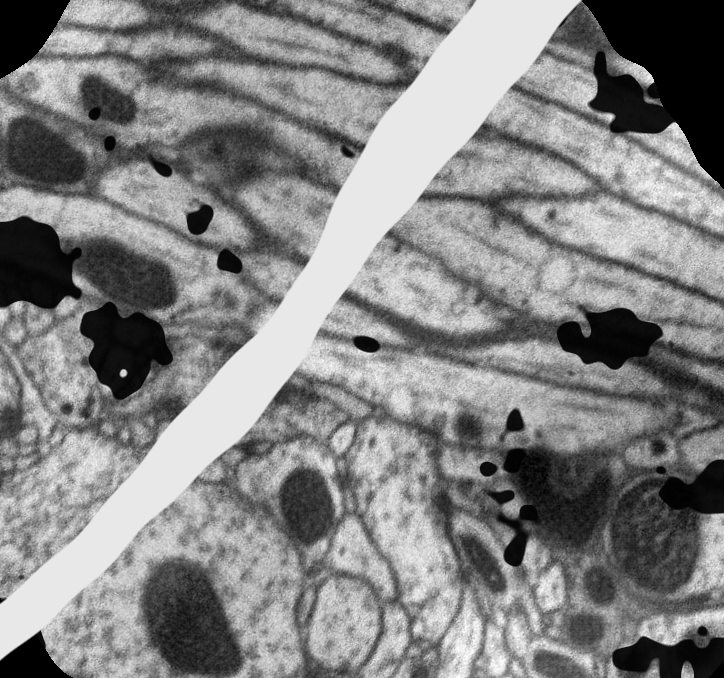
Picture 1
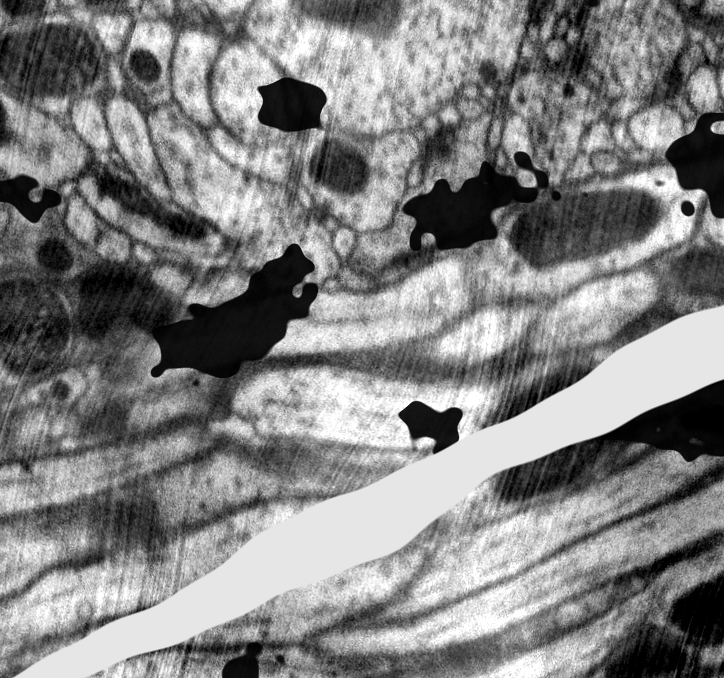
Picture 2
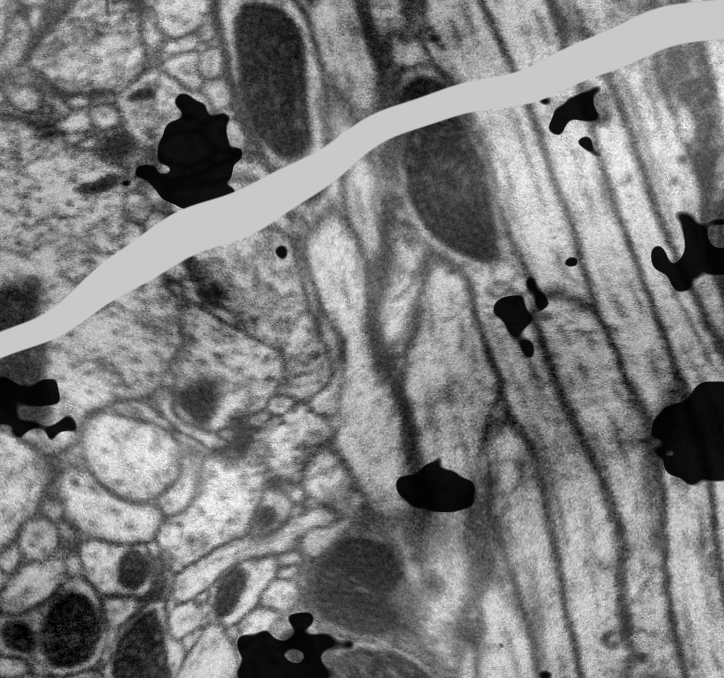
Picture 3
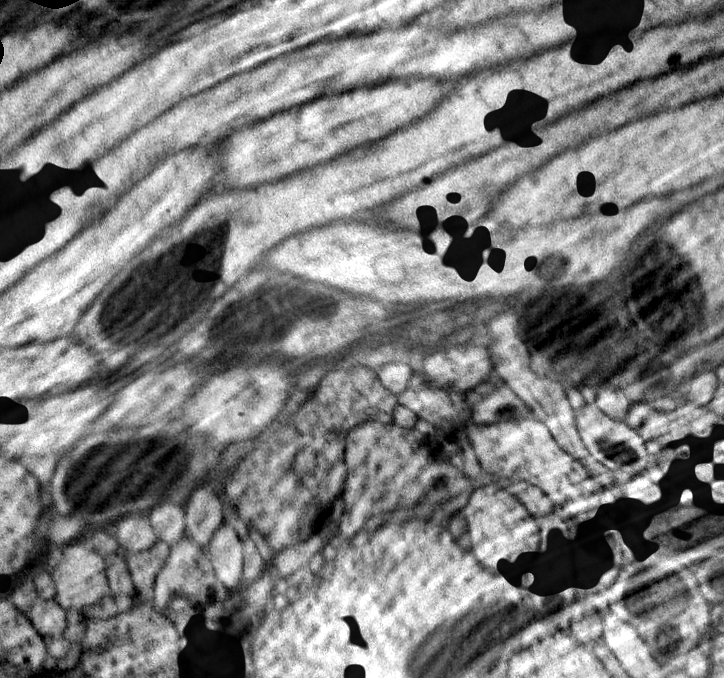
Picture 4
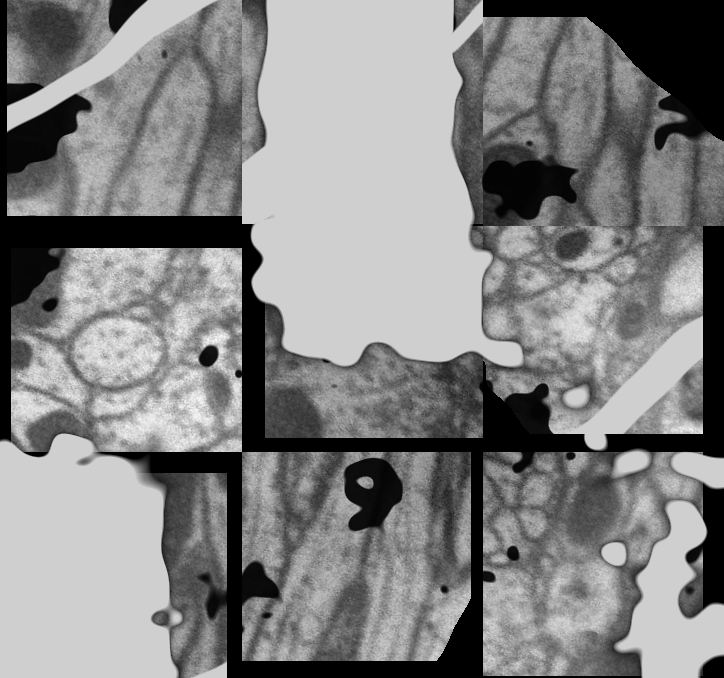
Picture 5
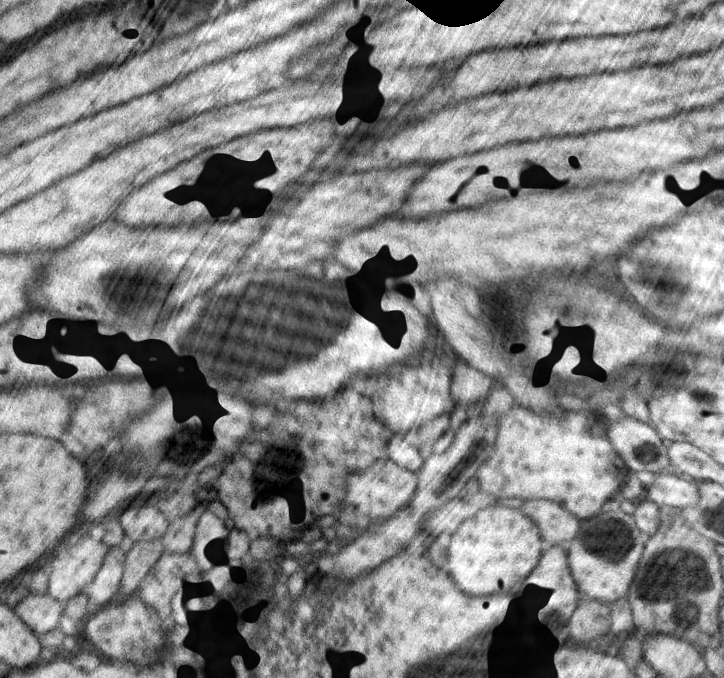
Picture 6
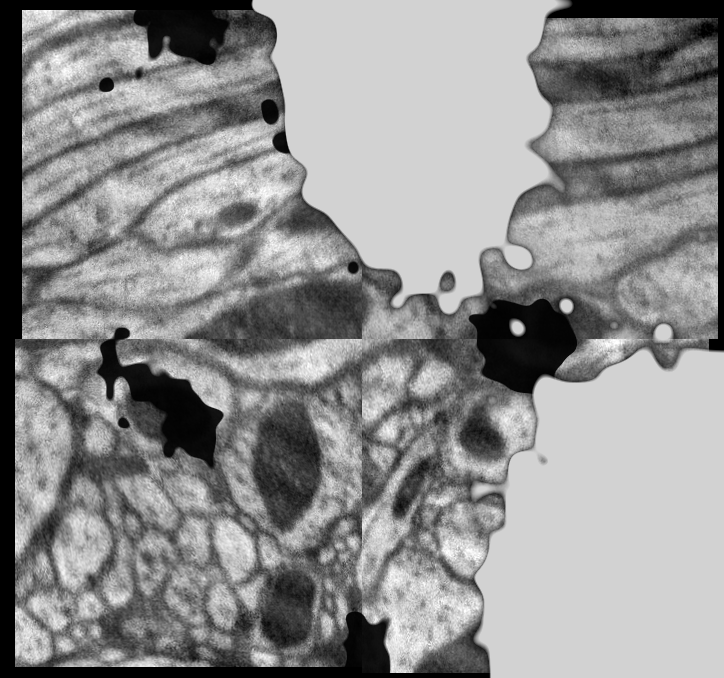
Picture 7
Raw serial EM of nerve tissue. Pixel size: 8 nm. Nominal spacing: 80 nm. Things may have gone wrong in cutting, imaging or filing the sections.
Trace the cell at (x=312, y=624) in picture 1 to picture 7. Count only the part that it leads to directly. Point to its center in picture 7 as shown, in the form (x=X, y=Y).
(x=480, y=541)

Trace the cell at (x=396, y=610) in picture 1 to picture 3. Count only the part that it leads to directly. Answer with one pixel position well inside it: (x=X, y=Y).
(x=87, y=506)

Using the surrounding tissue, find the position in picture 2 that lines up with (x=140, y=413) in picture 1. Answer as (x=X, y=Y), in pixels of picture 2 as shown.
(x=470, y=124)

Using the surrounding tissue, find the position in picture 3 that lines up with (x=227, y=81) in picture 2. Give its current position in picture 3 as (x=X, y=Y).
(x=116, y=478)

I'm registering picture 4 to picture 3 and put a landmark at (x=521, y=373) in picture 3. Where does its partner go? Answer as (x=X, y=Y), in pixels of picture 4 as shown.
(x=361, y=192)

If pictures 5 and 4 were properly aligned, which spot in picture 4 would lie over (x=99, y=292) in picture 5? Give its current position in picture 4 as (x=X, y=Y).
(x=459, y=572)

